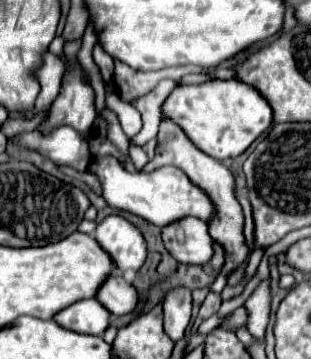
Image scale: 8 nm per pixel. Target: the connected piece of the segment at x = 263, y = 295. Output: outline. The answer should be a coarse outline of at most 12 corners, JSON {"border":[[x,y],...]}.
{"border":[[269,280],[245,302],[247,330],[263,338],[269,322]]}

